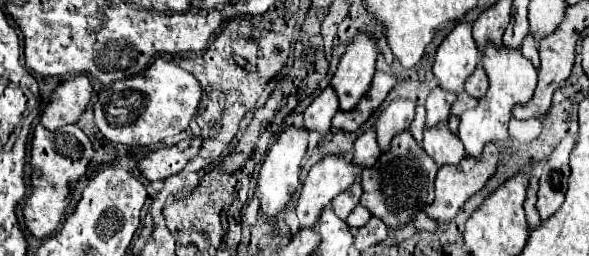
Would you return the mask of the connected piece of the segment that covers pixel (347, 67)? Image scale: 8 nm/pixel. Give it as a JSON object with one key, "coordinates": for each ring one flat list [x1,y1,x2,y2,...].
{"coordinates":[[359,34,343,54,337,72,333,74,329,84,339,98,341,112,355,110,359,100,367,96,375,74,375,60,377,60,375,42,369,36]]}

